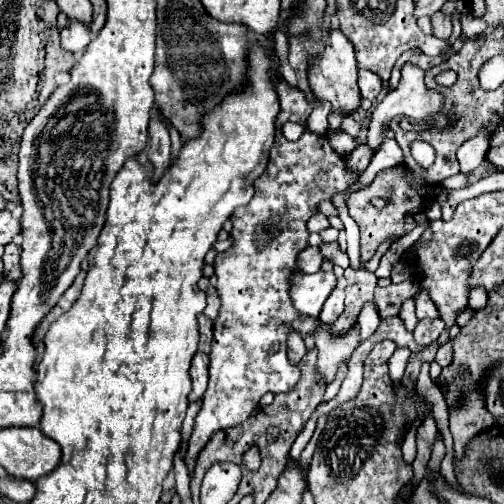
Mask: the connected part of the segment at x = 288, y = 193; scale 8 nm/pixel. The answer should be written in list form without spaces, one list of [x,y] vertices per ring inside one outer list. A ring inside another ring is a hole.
[[[270,74],[270,78],[274,82],[274,90],[276,90],[278,102],[280,102],[280,114],[276,118],[276,140],[274,140],[274,146],[270,148],[270,158],[268,158],[268,166],[266,166],[264,174],[252,182],[254,184],[252,202],[244,208],[236,208],[236,212],[232,212],[232,216],[230,216],[234,230],[240,234],[230,234],[234,244],[226,252],[216,254],[216,262],[214,262],[214,270],[216,270],[216,278],[218,278],[216,290],[218,290],[218,296],[222,300],[222,306],[220,306],[218,318],[214,320],[214,340],[212,340],[212,350],[210,350],[210,382],[208,382],[208,388],[202,396],[202,408],[194,420],[194,430],[192,430],[192,436],[188,440],[186,466],[188,466],[190,476],[196,468],[196,460],[200,456],[200,452],[206,448],[206,444],[214,432],[242,424],[244,420],[248,420],[248,416],[254,412],[254,408],[258,408],[258,400],[266,392],[272,392],[272,394],[288,392],[300,380],[298,366],[290,364],[286,358],[286,340],[288,340],[288,334],[292,330],[298,332],[302,338],[306,334],[314,334],[320,320],[304,316],[304,314],[296,312],[296,308],[292,308],[292,300],[288,296],[288,288],[292,286],[292,282],[288,280],[288,276],[292,276],[292,272],[300,272],[300,268],[296,264],[298,254],[308,246],[308,236],[310,236],[310,232],[306,230],[306,222],[310,216],[318,214],[318,204],[324,200],[332,202],[332,198],[336,194],[348,192],[350,186],[360,176],[360,172],[348,172],[348,168],[344,164],[346,158],[336,154],[330,148],[328,136],[320,136],[316,132],[308,130],[306,122],[308,122],[308,116],[310,116],[314,104],[308,104],[306,94],[300,92],[298,86],[296,88],[290,86],[286,80],[278,78],[276,74]],[[288,120],[298,122],[306,128],[298,142],[288,142],[282,136],[282,126]],[[274,342],[280,344],[280,350],[276,354],[270,354],[270,346]]]

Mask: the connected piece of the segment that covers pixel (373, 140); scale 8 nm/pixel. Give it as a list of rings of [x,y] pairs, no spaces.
[[[404,64],[402,68],[402,78],[400,78],[400,84],[398,88],[388,94],[374,110],[372,114],[372,120],[370,120],[370,130],[368,130],[368,146],[372,146],[374,150],[380,148],[382,144],[382,126],[388,124],[392,120],[392,116],[407,116],[414,119],[426,119],[426,116],[430,114],[438,114],[442,110],[442,94],[438,92],[432,92],[432,90],[426,90],[424,86],[424,70],[414,66],[414,64]]]

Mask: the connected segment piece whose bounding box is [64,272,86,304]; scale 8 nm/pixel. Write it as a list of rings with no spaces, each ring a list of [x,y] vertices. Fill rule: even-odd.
[[[80,272],[78,276],[76,276],[76,280],[74,280],[74,284],[66,290],[66,294],[64,294],[64,298],[68,300],[68,302],[76,302],[78,300],[78,296],[80,296],[80,290],[82,290],[82,284],[84,284],[84,276],[86,276],[86,272]]]

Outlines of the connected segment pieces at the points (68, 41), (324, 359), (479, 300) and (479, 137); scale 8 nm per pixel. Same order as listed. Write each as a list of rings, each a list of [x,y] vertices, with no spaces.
[[[68,20],[60,34],[62,34],[62,48],[66,48],[70,52],[78,52],[78,50],[86,48],[92,38],[90,30],[84,28],[84,24],[80,24],[80,20]]]
[[[354,324],[344,334],[332,334],[330,330],[322,330],[316,334],[316,348],[318,348],[316,370],[324,384],[330,384],[336,378],[340,364],[348,364],[358,344],[360,344],[358,324]]]
[[[477,287],[470,291],[468,305],[473,309],[485,307],[488,300],[488,293],[483,287]]]
[[[478,132],[470,140],[466,140],[460,150],[458,150],[458,162],[460,170],[464,174],[476,170],[484,160],[486,160],[486,150],[490,146],[490,134],[488,132]]]

